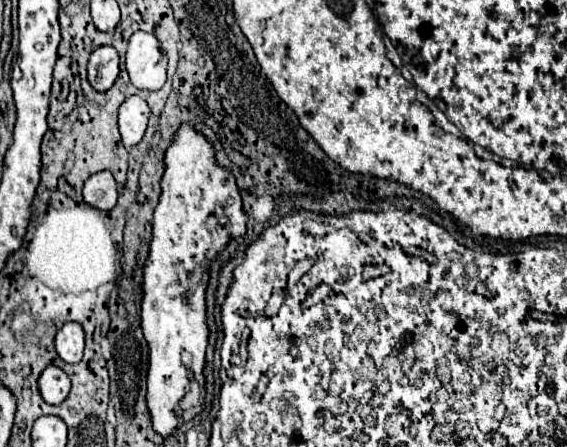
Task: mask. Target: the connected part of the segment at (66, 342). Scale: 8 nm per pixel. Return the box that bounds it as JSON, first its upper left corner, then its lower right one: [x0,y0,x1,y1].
[55,323,85,363]

